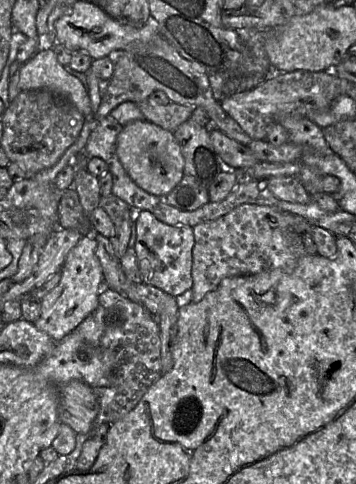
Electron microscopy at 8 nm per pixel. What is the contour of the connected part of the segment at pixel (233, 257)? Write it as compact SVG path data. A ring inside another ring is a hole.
M244 204L226 215L193 227L195 243L192 249L191 301L199 302L206 294L214 291L222 279L232 276L251 275L271 269L293 269L305 255L317 254L310 235L311 222L293 213L282 211L276 206Z

